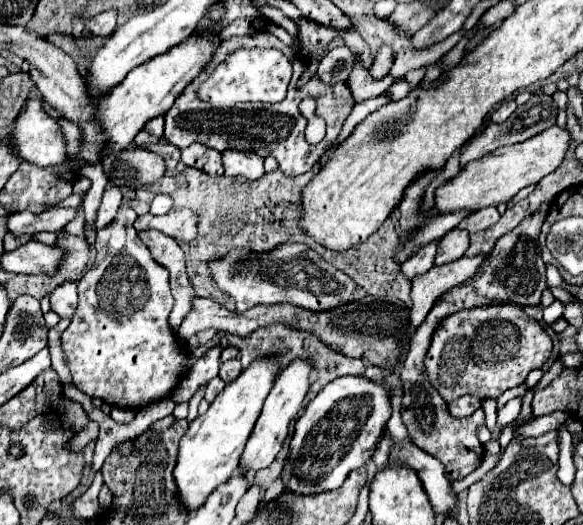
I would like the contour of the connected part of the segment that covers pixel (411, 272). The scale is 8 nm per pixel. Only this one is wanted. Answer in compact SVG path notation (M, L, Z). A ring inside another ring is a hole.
M434 240L434 242L430 242L430 244L422 246L414 256L410 256L410 258L402 264L402 272L404 272L404 276L414 278L414 276L424 274L426 270L430 270L432 264L434 264L436 246L438 246L438 242Z

